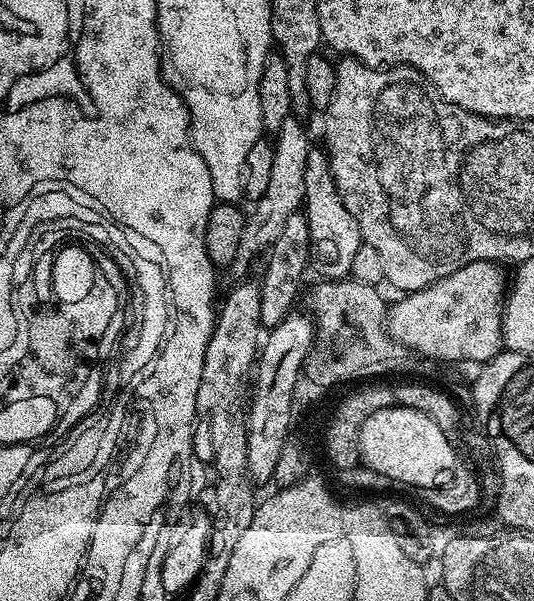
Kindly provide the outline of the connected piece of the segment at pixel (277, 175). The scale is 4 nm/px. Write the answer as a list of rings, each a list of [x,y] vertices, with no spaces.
[[[295,115],[287,117],[282,128],[275,133],[269,185],[260,199],[254,202],[256,211],[247,215],[242,232],[242,244],[238,244],[235,269],[246,269],[255,260],[256,253],[260,251],[262,254],[271,249],[280,233],[286,228],[286,221],[289,220],[290,216],[296,214],[303,205],[306,158],[312,149],[312,143],[310,143],[308,134],[300,122],[301,119]]]

